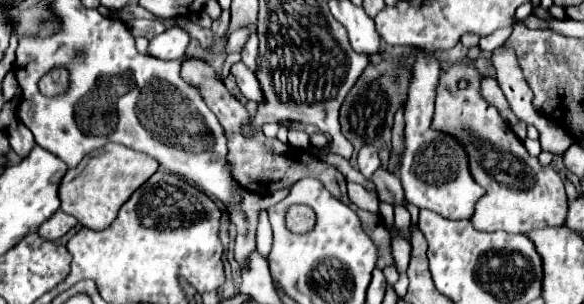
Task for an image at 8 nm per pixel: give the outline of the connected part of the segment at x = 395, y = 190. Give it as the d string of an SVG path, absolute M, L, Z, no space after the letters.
M379 169L373 175L373 181L375 181L377 193L379 193L379 201L391 203L391 205L403 205L403 207L407 205L397 173L391 173L387 169Z

